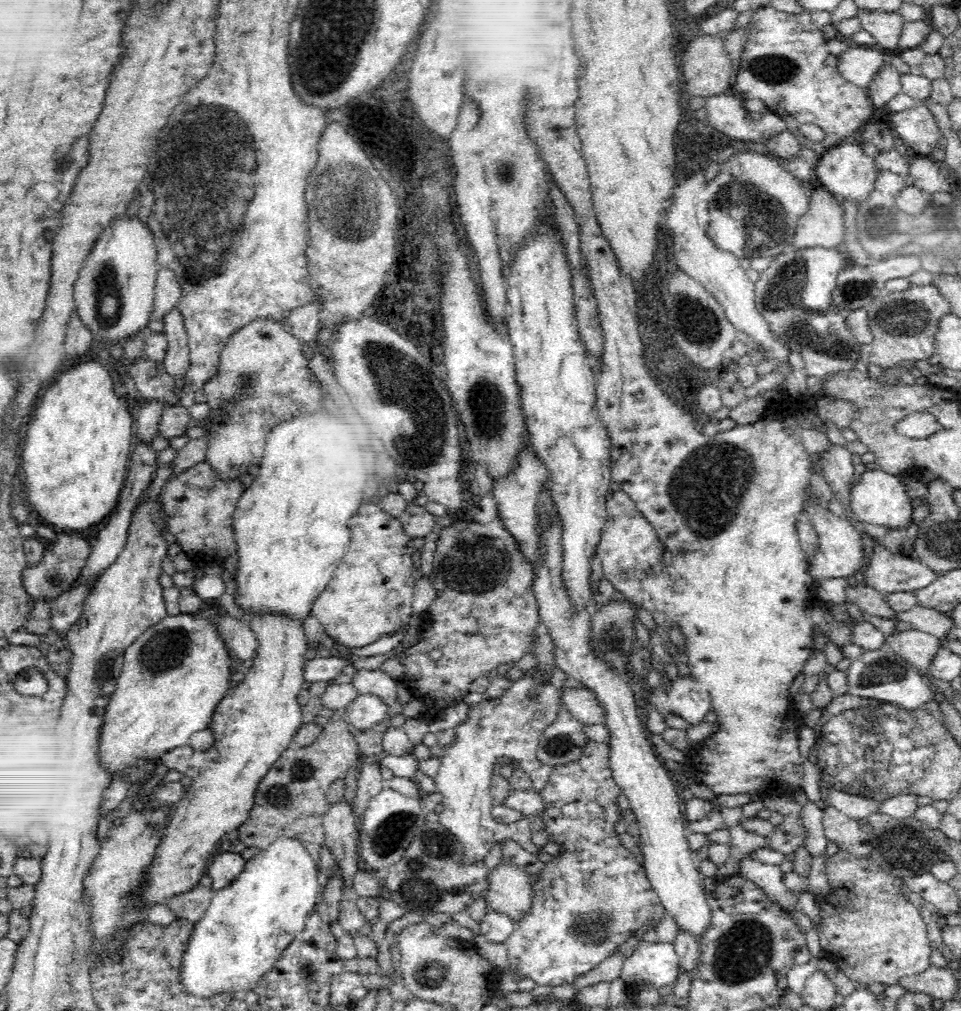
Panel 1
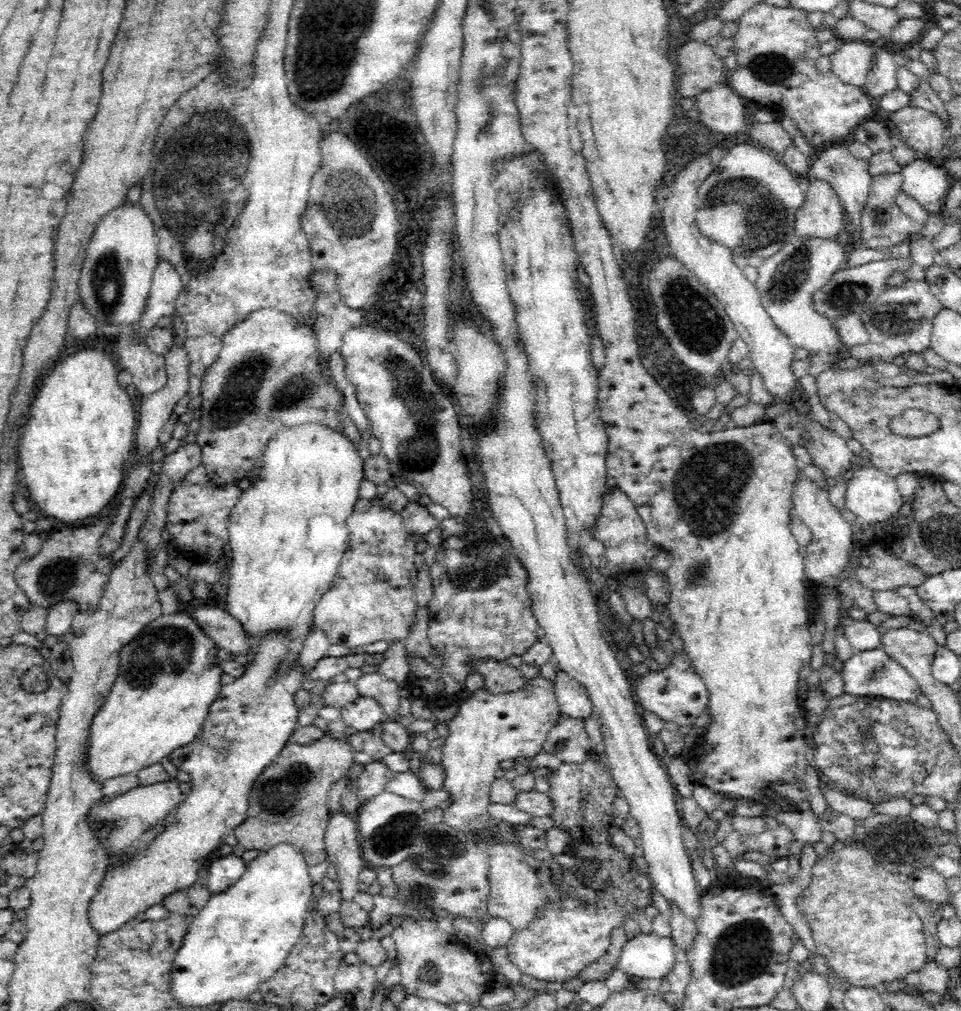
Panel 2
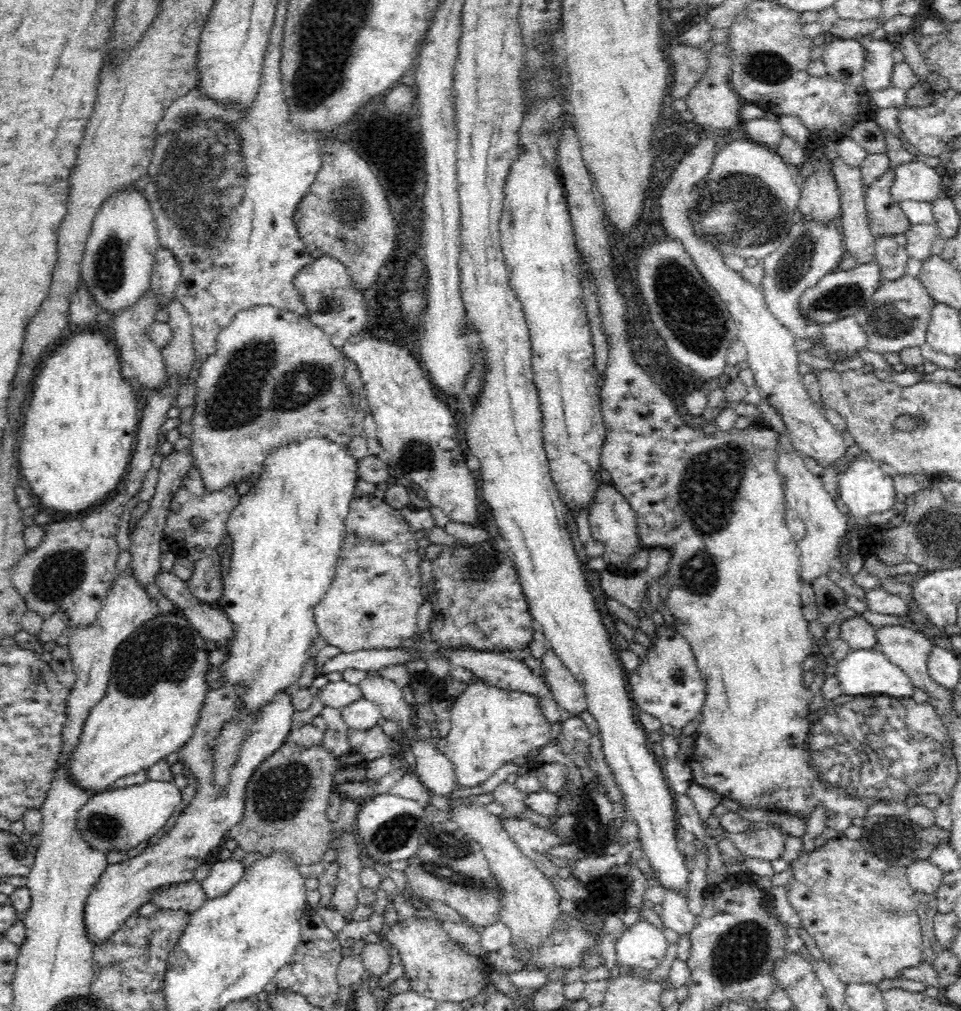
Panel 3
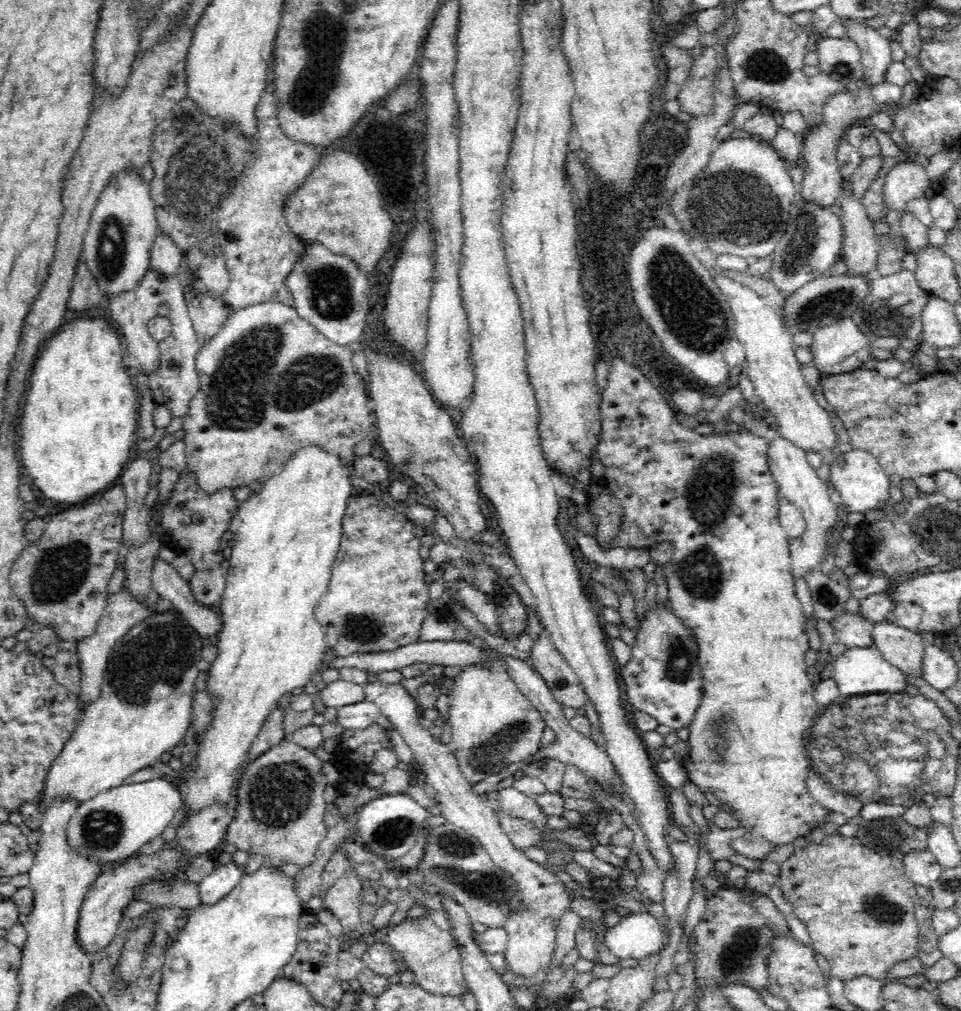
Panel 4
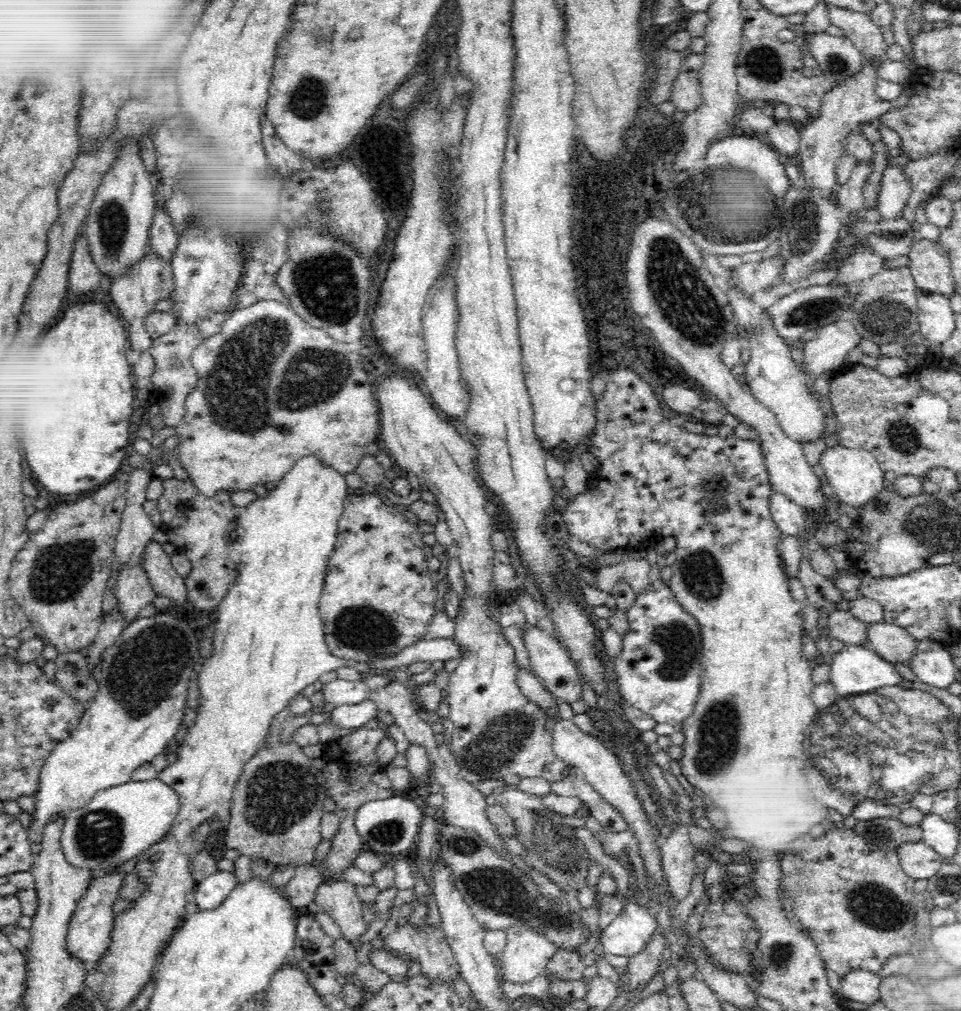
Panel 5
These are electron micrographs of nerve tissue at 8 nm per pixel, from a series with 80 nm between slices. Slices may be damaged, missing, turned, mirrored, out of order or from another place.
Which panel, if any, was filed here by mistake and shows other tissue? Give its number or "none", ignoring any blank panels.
none

